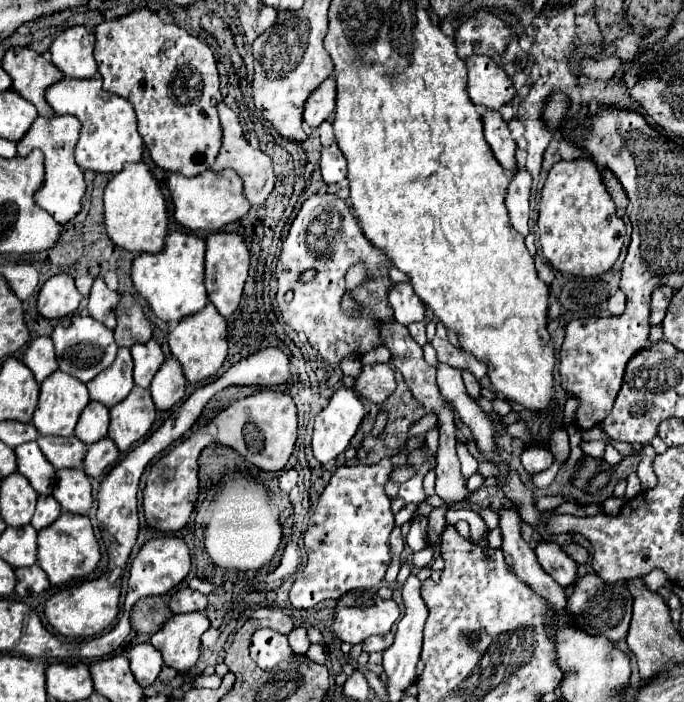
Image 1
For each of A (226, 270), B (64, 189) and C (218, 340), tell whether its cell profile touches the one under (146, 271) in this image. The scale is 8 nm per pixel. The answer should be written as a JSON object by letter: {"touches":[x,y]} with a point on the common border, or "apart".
{"A":{"touches":[204,269]},"B":"apart","C":{"touches":[192,314]}}

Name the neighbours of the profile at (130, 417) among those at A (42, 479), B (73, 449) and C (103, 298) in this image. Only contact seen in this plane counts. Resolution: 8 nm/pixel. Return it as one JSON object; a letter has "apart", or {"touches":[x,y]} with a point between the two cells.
{"A":"apart","B":"apart","C":"apart"}

